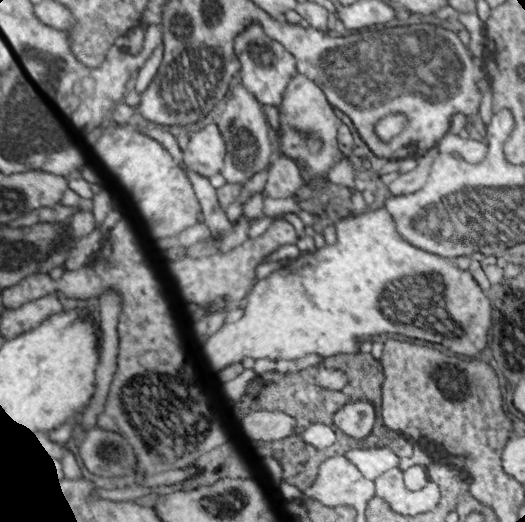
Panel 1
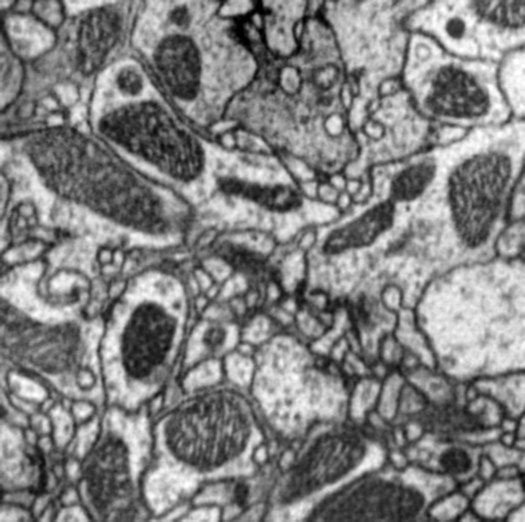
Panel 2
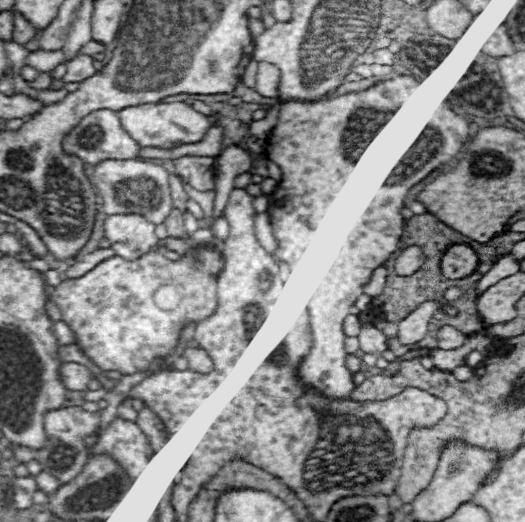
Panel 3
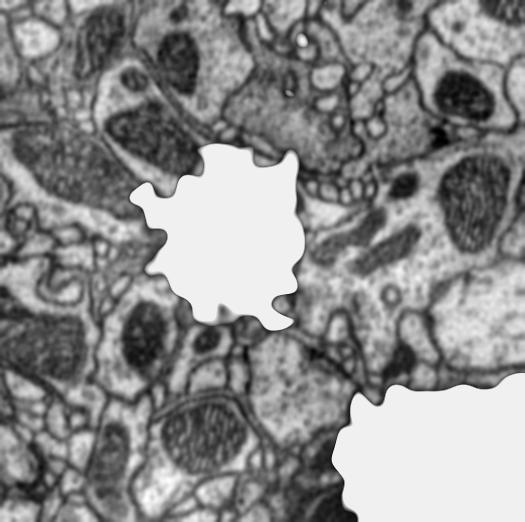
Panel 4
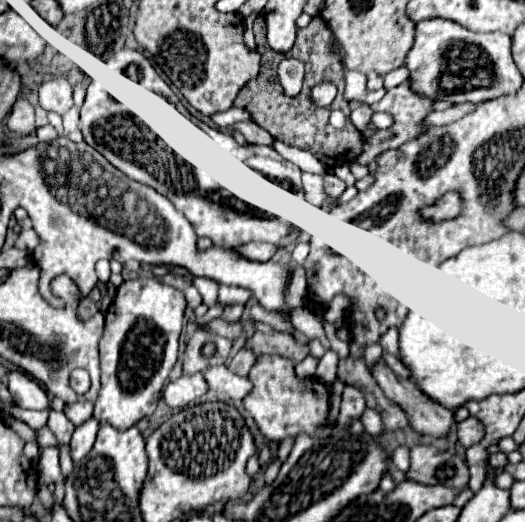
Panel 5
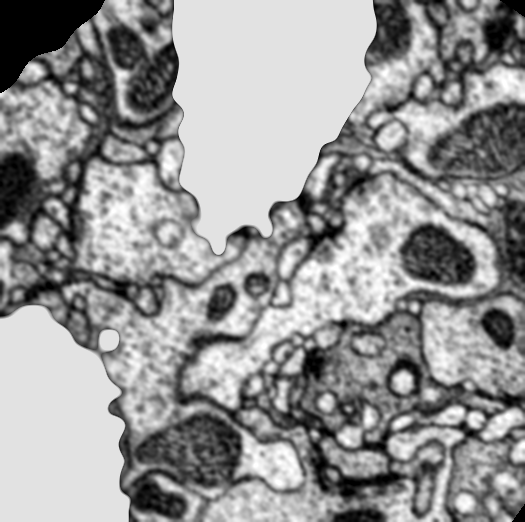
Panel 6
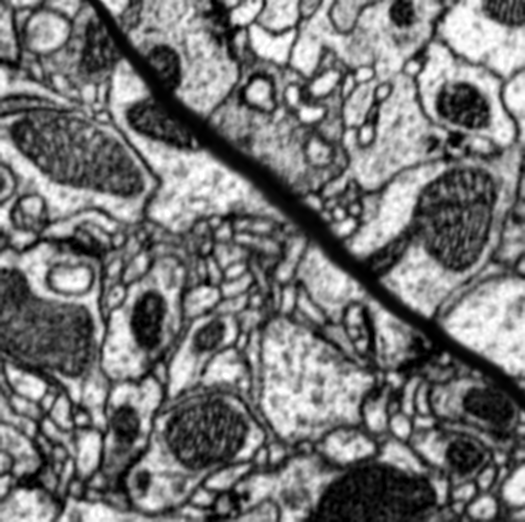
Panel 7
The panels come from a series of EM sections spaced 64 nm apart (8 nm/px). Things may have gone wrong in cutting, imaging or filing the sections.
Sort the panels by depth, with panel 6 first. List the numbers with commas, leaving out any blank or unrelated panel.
6, 3, 1, 7, 4, 2, 5

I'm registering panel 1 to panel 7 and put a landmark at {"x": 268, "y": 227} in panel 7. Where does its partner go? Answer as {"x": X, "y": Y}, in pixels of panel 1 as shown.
{"x": 267, "y": 270}

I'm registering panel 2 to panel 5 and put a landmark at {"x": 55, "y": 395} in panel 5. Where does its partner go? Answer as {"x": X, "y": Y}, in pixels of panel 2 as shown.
{"x": 59, "y": 390}

